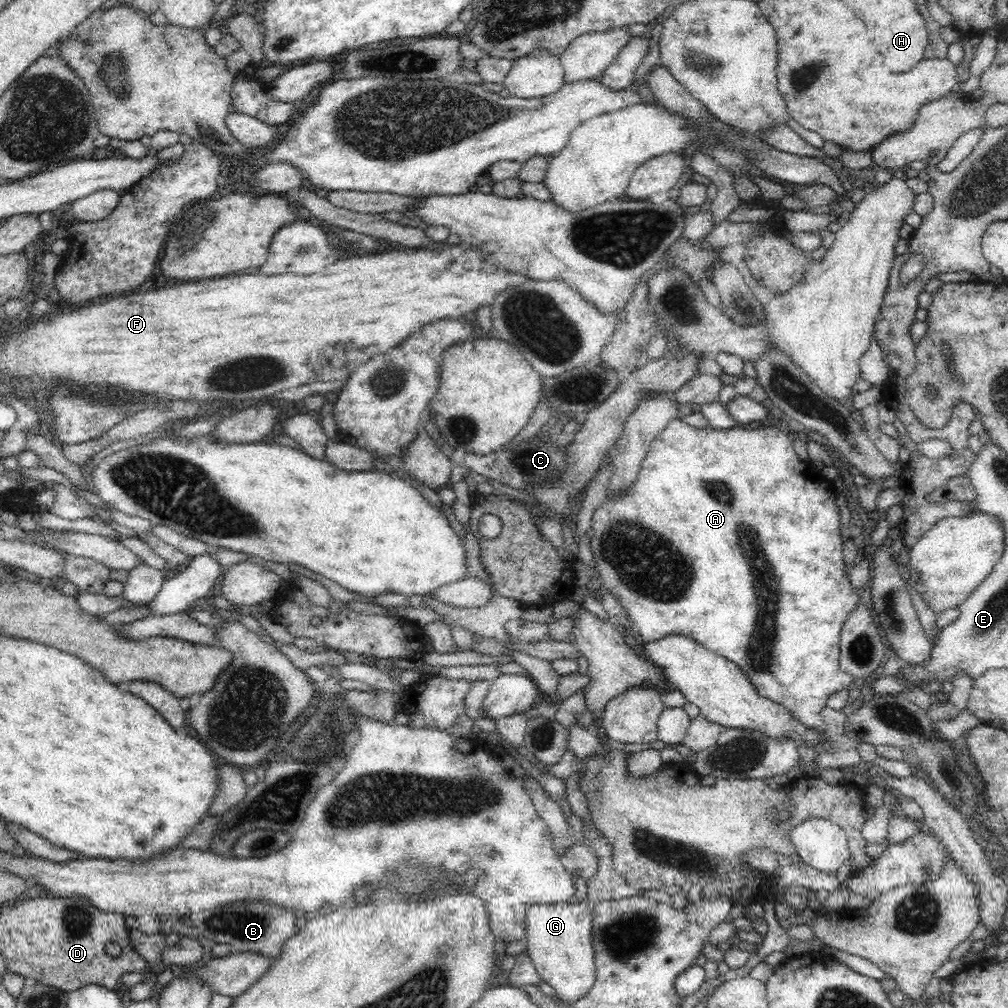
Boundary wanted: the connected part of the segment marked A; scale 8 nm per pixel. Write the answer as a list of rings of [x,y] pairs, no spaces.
[[[676,418],[668,422],[666,428],[652,441],[630,494],[613,498],[612,502],[606,500],[604,505],[594,512],[594,536],[590,542],[594,552],[593,561],[602,575],[603,585],[618,598],[624,607],[623,610],[627,612],[632,631],[644,643],[655,642],[669,635],[694,638],[709,651],[736,663],[760,697],[788,709],[788,715],[794,721],[802,723],[806,729],[816,731],[820,743],[828,743],[830,746],[834,740],[828,735],[822,711],[826,708],[830,696],[847,689],[854,681],[838,667],[839,641],[848,615],[855,611],[861,602],[860,592],[849,583],[848,566],[842,553],[846,540],[842,535],[842,519],[837,506],[839,490],[837,484],[826,479],[816,465],[798,457],[792,440],[781,429],[742,429],[741,426],[728,430],[716,430],[710,426],[698,429]]]

